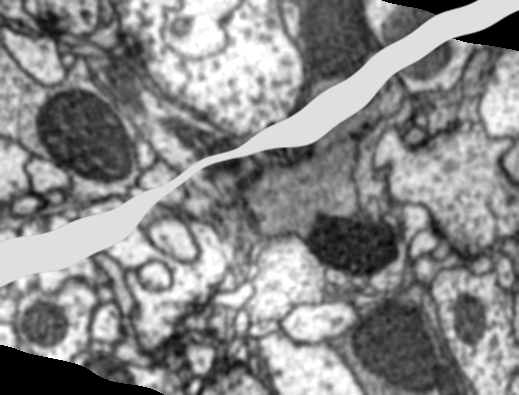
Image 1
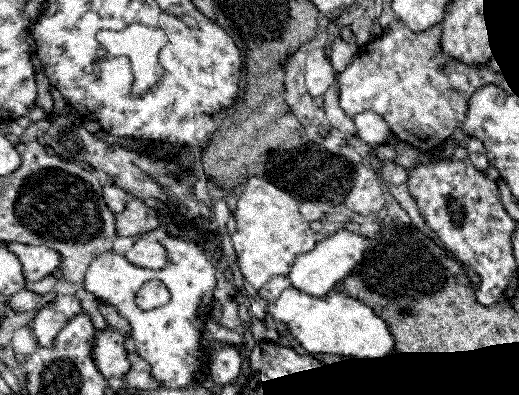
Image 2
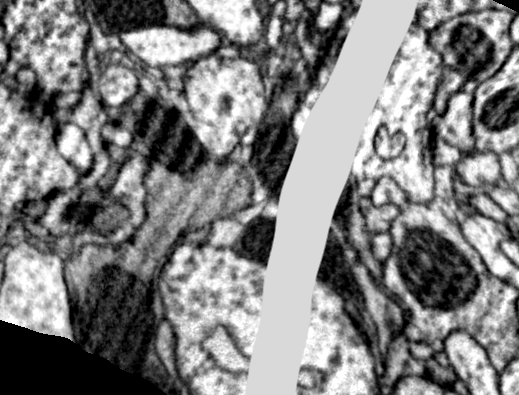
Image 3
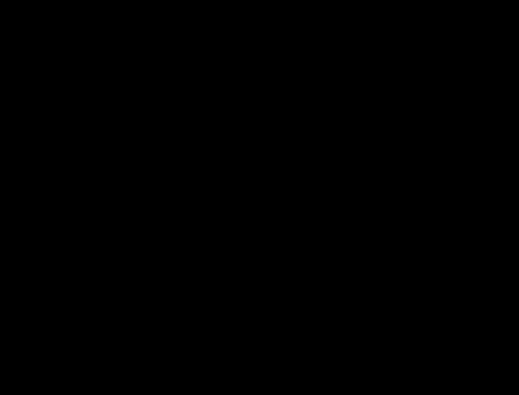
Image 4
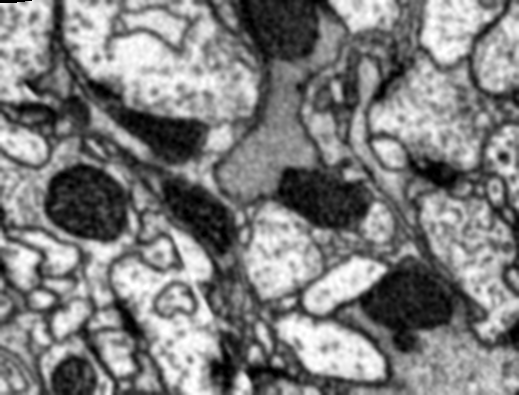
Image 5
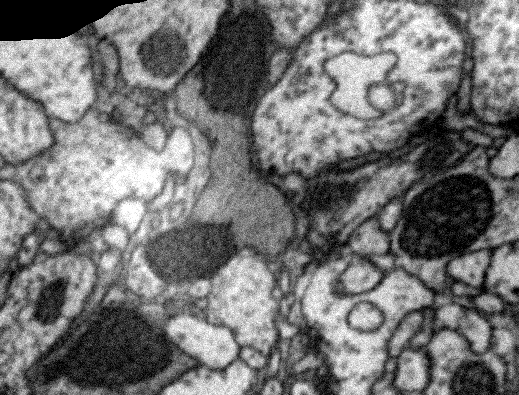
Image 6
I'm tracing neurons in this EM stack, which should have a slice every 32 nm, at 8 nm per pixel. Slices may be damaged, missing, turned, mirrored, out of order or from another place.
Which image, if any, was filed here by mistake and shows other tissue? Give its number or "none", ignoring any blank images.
none

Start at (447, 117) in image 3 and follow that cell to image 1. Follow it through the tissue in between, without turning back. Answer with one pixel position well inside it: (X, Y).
(105, 327)

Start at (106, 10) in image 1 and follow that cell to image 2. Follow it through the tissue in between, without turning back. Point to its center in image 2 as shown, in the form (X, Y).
(45, 101)

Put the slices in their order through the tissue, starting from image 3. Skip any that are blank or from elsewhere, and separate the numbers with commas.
3, 5, 2, 6, 1

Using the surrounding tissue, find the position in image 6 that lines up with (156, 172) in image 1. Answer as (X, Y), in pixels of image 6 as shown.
(373, 233)

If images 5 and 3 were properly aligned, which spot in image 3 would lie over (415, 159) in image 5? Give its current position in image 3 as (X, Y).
(51, 124)

